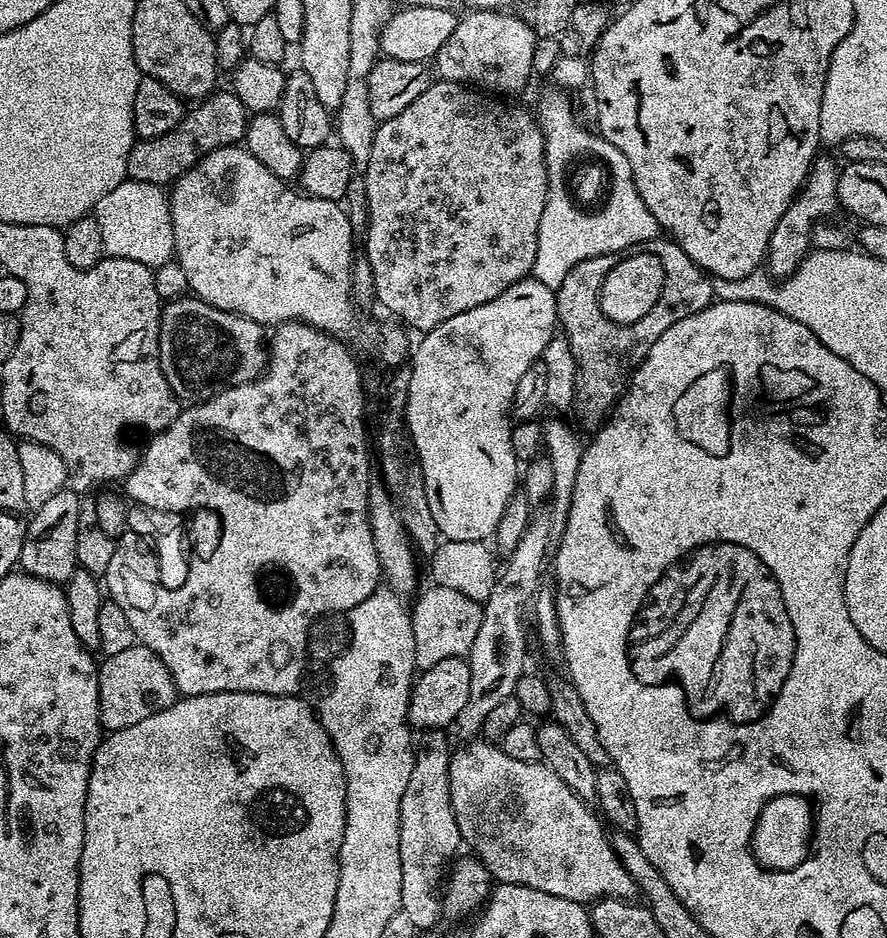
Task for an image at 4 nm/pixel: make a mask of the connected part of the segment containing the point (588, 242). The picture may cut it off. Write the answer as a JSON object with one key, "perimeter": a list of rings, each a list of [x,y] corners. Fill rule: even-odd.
{"perimeter":[[[592,138],[587,143],[614,177],[615,189],[610,190],[608,201],[597,212],[584,214],[569,207],[568,200],[562,194],[563,188],[551,188],[548,191],[546,210],[542,210],[542,222],[538,222],[538,254],[534,258],[531,275],[542,282],[542,286],[553,290],[562,286],[562,278],[566,278],[566,274],[578,266],[578,262],[611,252],[627,253],[657,239],[662,232],[658,218],[646,210],[642,194],[638,194],[638,186],[632,177],[630,162],[626,162],[626,154],[622,154],[618,146],[603,138]]]}

